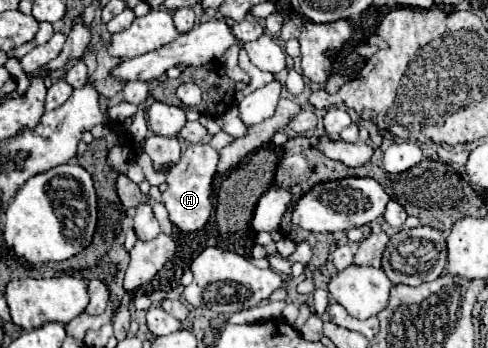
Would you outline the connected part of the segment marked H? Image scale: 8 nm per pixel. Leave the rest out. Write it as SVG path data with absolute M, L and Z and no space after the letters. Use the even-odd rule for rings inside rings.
M196 143L196 145L188 145L176 167L168 173L166 177L168 189L162 193L162 203L168 209L170 221L176 229L184 233L198 231L210 219L212 213L210 193L212 193L212 179L216 173L216 165L218 165L218 151L214 151L206 143Z

